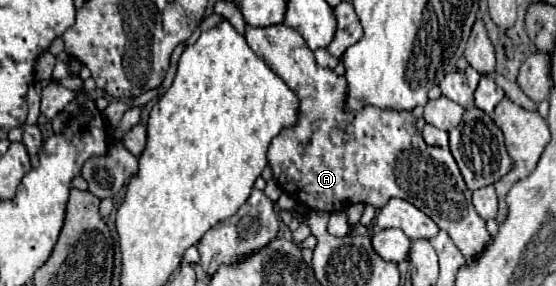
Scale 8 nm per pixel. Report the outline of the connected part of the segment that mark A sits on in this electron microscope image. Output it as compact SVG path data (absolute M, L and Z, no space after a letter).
M274 24L266 28L246 26L248 46L280 76L300 98L300 120L296 128L282 130L268 148L268 162L274 172L278 186L300 206L316 212L342 212L350 204L370 204L380 210L390 198L402 198L420 208L430 216L440 230L446 230L458 250L472 260L488 242L490 234L484 226L484 220L472 204L472 192L466 188L464 178L458 170L458 164L452 154L442 154L442 158L430 158L428 144L424 142L420 130L416 128L416 118L408 110L396 108L376 108L364 106L358 112L346 110L348 84L344 76L338 76L330 68L316 64L314 52L306 46L304 38L286 24Z

